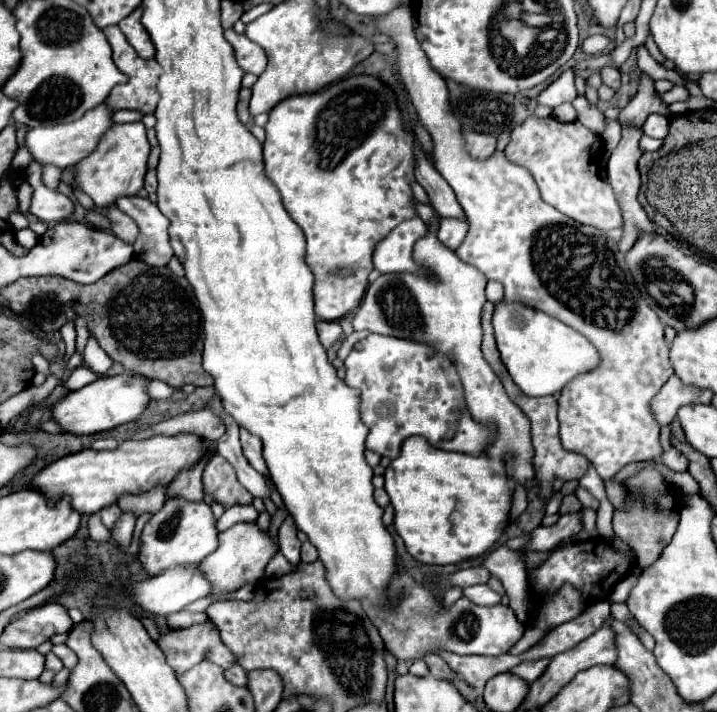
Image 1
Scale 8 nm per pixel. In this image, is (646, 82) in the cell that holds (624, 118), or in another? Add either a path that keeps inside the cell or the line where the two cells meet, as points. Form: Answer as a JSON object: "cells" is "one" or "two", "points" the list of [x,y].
{"cells":"one","points":[[631,113]]}

